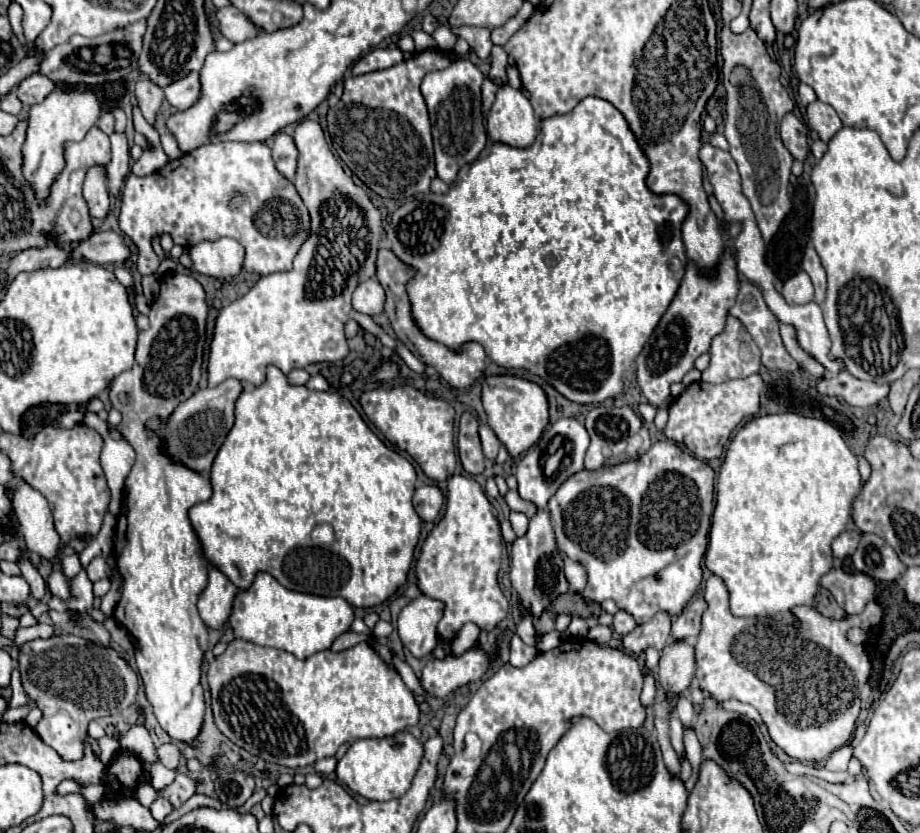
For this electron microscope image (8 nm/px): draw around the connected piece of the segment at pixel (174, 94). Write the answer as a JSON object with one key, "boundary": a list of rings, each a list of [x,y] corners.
{"boundary":[[[190,72],[186,78],[170,84],[164,94],[176,110],[188,110],[200,100],[200,74]]]}

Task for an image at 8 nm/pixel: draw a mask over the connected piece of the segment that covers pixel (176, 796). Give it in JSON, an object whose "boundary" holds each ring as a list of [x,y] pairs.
{"boundary":[[[176,776],[170,786],[158,790],[158,796],[166,798],[166,800],[172,804],[172,808],[176,810],[176,808],[180,808],[190,796],[196,794],[196,784],[198,784],[198,782],[192,780],[192,778],[186,778],[186,782],[188,782],[190,786],[180,786],[180,776]]]}

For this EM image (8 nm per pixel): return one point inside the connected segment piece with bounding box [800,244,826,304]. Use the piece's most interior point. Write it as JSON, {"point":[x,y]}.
{"point":[811,263]}

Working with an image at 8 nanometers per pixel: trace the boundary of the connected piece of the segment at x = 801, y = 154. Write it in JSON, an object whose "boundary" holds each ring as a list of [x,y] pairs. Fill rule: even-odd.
{"boundary":[[[788,112],[782,122],[780,122],[780,136],[784,146],[790,150],[790,154],[796,160],[804,160],[810,153],[809,139],[806,136],[806,126],[802,124],[802,120],[794,114]]]}

